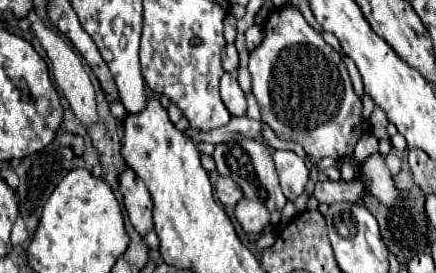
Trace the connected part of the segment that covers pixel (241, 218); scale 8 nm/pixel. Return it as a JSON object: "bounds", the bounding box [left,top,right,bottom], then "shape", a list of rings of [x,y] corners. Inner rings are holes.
{"bounds":[234,197,270,233],"shape":[[[242,197],[234,209],[234,215],[238,219],[238,223],[242,225],[242,229],[246,233],[262,233],[266,229],[266,225],[270,223],[270,211],[266,209],[266,205],[260,205],[260,201],[252,201],[248,197]]]}

